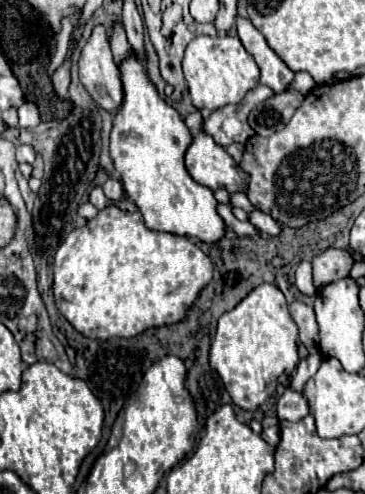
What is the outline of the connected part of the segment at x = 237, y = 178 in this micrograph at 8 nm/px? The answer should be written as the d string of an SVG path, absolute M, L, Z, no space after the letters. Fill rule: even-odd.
M203 131L193 137L185 153L185 167L197 183L213 191L221 187L229 193L245 191L249 183L249 175L241 171L235 159Z

